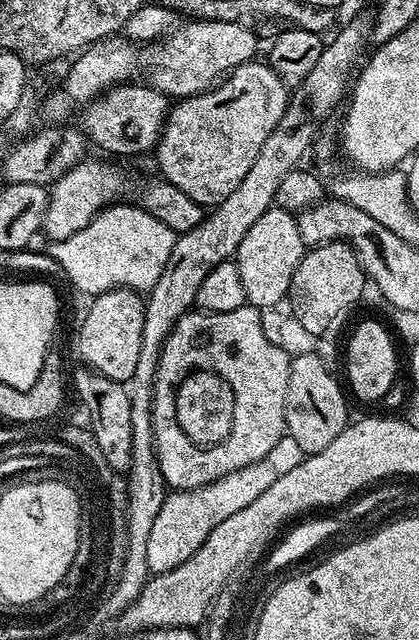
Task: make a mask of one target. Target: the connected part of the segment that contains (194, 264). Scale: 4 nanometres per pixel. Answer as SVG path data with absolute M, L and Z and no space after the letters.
M369 17L354 18L331 42L329 39L323 45L320 60L312 64L312 72L308 72L308 76L304 76L304 80L300 80L290 90L290 99L284 108L284 116L280 116L276 128L272 128L268 140L264 140L264 145L252 163L252 168L248 168L244 180L236 184L236 192L229 194L219 206L213 207L203 217L202 222L196 224L196 228L177 235L171 256L168 257L160 278L145 295L146 311L140 340L140 356L136 363L136 372L128 383L132 404L132 460L124 478L124 491L129 549L123 560L125 570L120 573L121 585L114 590L113 597L97 603L98 611L95 612L94 618L98 622L110 622L113 618L115 621L121 616L136 600L136 596L140 596L140 592L151 577L146 545L148 536L152 533L152 524L156 520L156 512L160 512L168 493L166 481L162 479L158 467L152 420L154 377L162 345L166 343L172 328L180 321L182 315L191 313L196 292L200 292L200 284L204 284L204 276L208 276L208 272L212 272L216 264L233 259L240 240L244 240L244 235L248 233L248 228L252 228L252 224L256 224L256 220L260 220L260 216L264 216L264 212L268 212L274 205L276 188L280 186L284 176L292 170L299 169L301 162L298 161L305 154L307 157L311 153L314 139L323 129L322 121L337 108L341 98L343 101L355 69L354 61L361 54L371 34L372 22Z

